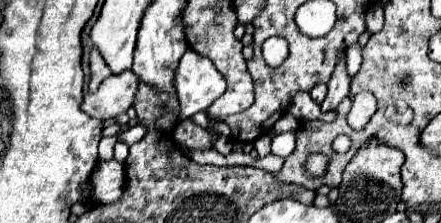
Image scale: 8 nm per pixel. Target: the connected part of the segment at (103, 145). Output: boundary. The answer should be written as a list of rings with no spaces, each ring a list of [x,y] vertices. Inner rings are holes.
[[[102,137],[100,139],[100,159],[112,159],[116,141],[118,141],[118,137]]]

